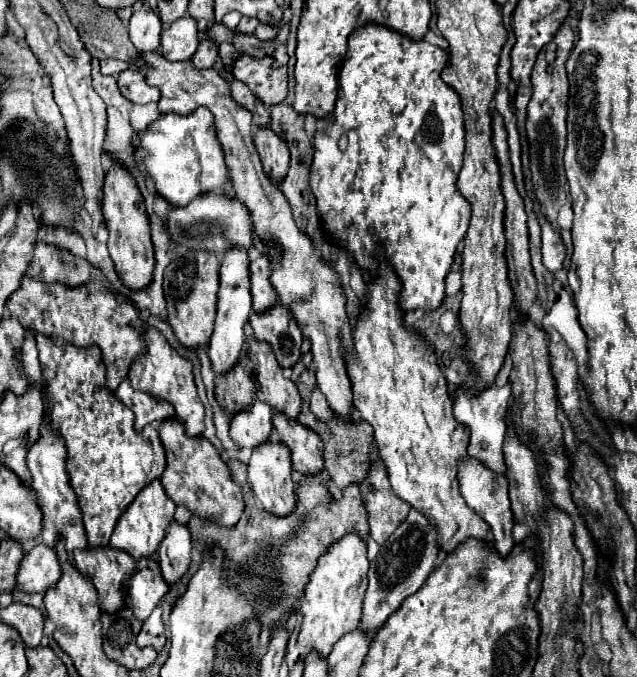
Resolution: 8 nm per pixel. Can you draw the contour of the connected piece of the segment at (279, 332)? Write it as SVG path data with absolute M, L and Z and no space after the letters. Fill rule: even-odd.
M276 303L268 313L250 313L250 325L254 327L256 339L272 345L278 363L284 369L292 367L300 359L300 325L292 321L292 313L288 313L284 305Z

